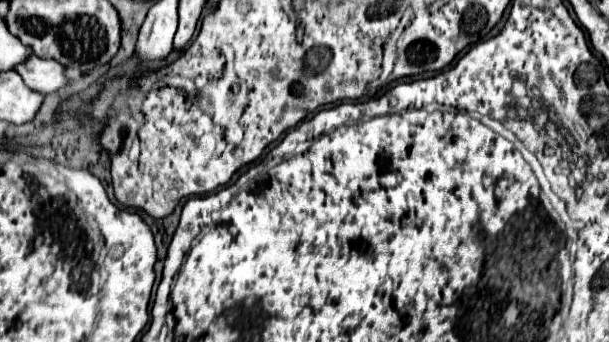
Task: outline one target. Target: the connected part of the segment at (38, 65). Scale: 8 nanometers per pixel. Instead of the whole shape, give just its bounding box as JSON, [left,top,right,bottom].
[16,56,70,94]

